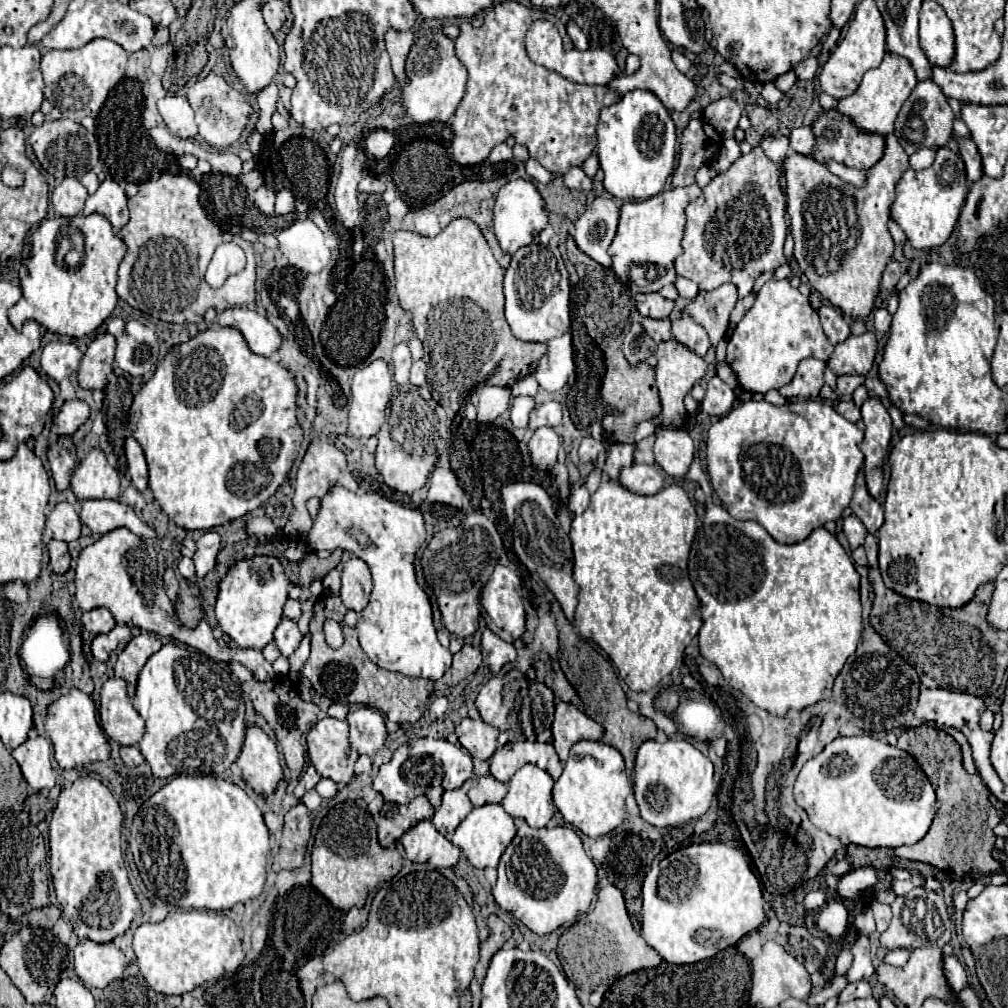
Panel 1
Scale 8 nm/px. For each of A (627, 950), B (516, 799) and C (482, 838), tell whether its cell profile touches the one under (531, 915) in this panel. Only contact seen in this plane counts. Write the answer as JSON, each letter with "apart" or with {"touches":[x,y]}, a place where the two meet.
{"A":{"touches":[590,907]},"B":{"touches":[528,824]},"C":{"touches":[508,843]}}

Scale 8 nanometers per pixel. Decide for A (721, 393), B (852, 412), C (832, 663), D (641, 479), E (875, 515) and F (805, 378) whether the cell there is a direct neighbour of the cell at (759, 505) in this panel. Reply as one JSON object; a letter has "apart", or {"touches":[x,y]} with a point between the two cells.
{"A":{"touches":[729,410]},"B":{"touches":[842,415]},"C":{"touches":[764,527]},"D":"apart","E":{"touches":[853,487]},"F":{"touches":[803,399]}}

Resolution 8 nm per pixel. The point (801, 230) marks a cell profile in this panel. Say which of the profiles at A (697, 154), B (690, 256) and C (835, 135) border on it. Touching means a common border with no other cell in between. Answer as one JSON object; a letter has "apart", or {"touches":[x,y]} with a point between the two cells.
{"A":"apart","B":{"touches":[786,200]},"C":{"touches":[880,157]}}

